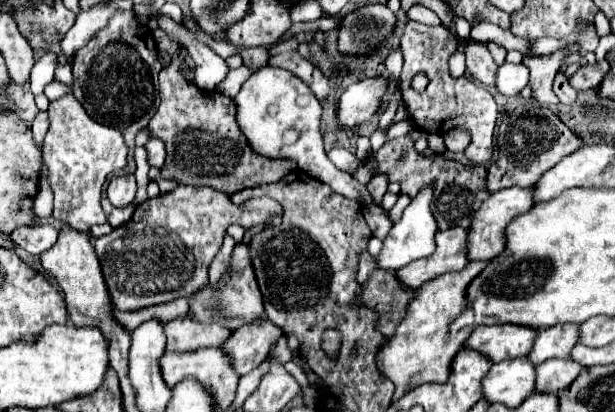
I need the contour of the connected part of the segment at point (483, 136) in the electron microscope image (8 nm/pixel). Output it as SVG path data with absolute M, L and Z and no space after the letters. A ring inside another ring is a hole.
M409 20L401 36L403 96L407 100L407 108L415 122L415 128L421 128L429 134L445 134L447 130L455 126L467 128L471 132L471 144L465 148L465 156L475 164L483 164L493 154L493 128L495 128L495 118L497 118L497 104L485 88L471 84L467 78L455 80L449 76L447 58L455 52L455 46L457 46L457 36L451 28L443 24L425 26L425 24ZM417 72L425 72L429 76L429 86L423 92L409 90L411 78Z

